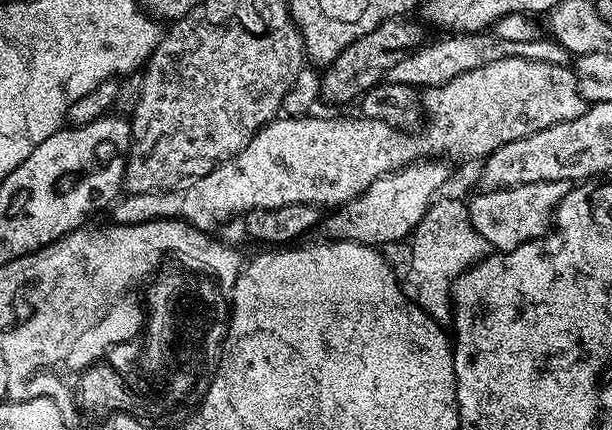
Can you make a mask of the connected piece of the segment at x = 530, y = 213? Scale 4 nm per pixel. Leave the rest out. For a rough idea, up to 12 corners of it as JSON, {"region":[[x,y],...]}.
{"region":[[568,181],[496,187],[469,199],[488,248],[552,230]]}

